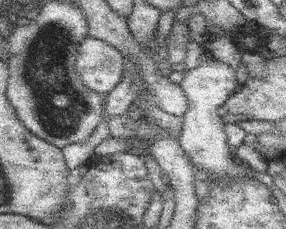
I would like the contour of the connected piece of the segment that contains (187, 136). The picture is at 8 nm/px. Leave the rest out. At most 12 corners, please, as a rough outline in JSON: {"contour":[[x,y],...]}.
{"contour":[[206,47],[182,82],[190,102],[180,137],[215,180],[248,175],[229,151],[220,107],[240,87]]}

